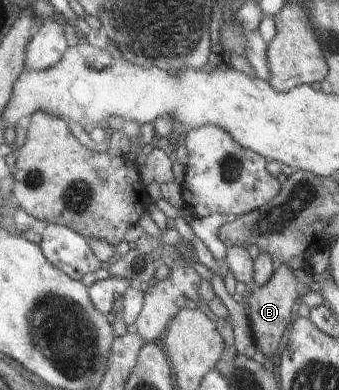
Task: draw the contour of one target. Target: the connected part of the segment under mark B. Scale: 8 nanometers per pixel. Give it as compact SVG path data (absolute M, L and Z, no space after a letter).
M280 264L280 266L274 267L274 274L268 280L268 284L256 288L248 300L245 300L257 351L264 354L266 358L270 358L270 360L278 354L276 348L280 344L280 338L282 338L286 326L292 322L290 316L292 316L292 306L294 306L296 298L298 298L298 280L296 280L294 272L290 270L290 266Z

